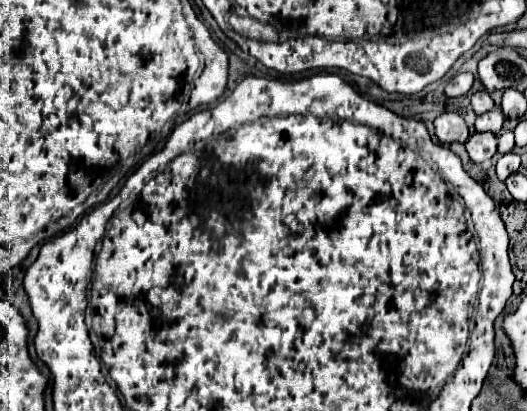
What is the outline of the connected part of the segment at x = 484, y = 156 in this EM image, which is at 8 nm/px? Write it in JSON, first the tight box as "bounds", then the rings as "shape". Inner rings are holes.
{"bounds":[465,132,497,164],"shape":[[[481,132],[481,134],[473,134],[465,142],[465,146],[467,146],[469,158],[475,164],[479,164],[479,162],[485,162],[485,160],[493,158],[493,154],[497,152],[497,138],[491,132]]]}

